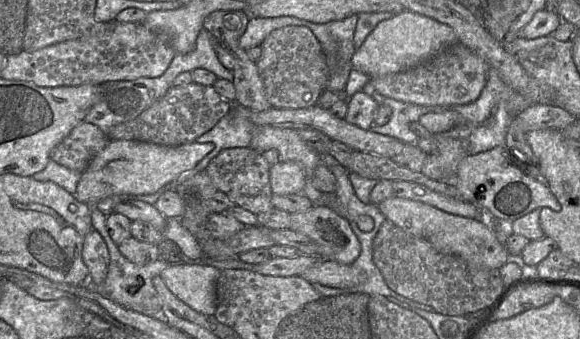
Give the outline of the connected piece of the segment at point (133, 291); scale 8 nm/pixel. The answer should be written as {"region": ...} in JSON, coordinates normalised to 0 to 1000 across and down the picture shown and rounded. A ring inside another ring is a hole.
{"region":[[[166,611],[157,614],[155,634],[159,676],[164,676],[178,702],[188,746],[190,776],[184,814],[176,838],[162,844],[159,835],[150,829],[141,841],[167,858],[178,876],[186,879],[219,912],[257,935],[283,944],[278,888],[264,841],[264,820],[267,814],[274,814],[276,805],[288,788],[290,776],[272,764],[267,773],[243,785],[219,767],[207,746],[202,723],[191,708],[186,690],[186,676],[183,670],[183,637],[195,625],[195,619],[190,619],[188,625],[178,628]]]}

